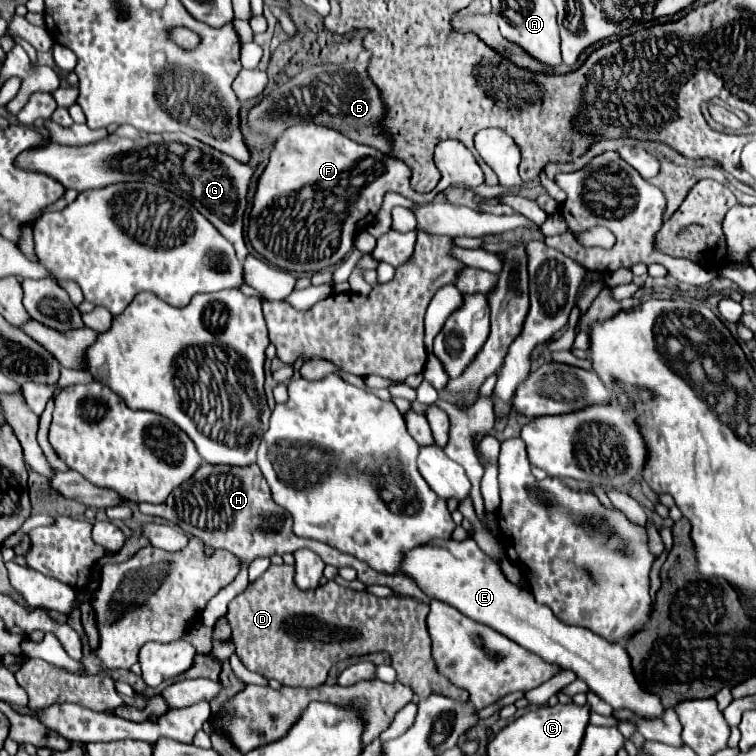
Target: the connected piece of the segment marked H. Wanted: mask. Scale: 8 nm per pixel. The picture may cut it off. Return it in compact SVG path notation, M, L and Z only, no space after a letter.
M204 463L200 469L180 487L176 487L170 497L160 503L140 503L140 511L144 515L154 515L154 517L164 517L172 523L176 523L184 533L202 539L204 543L216 547L216 549L226 549L234 553L240 559L240 573L238 577L226 585L208 605L206 611L202 613L202 625L214 627L218 617L226 615L228 601L232 601L236 595L240 595L246 585L248 585L248 565L256 557L272 557L272 555L284 555L284 553L294 553L302 547L308 547L316 551L316 555L326 563L334 567L354 567L358 571L358 581L364 585L386 585L390 587L396 595L406 595L424 603L430 603L430 597L418 587L418 583L410 575L394 575L394 577L384 577L376 573L374 569L368 569L362 561L356 561L354 557L344 557L342 553L336 553L336 549L328 549L328 545L320 545L320 541L300 541L292 533L292 517L280 509L272 497L268 483L264 481L264 475L258 465L248 465L248 467L230 467L230 465L210 465Z

